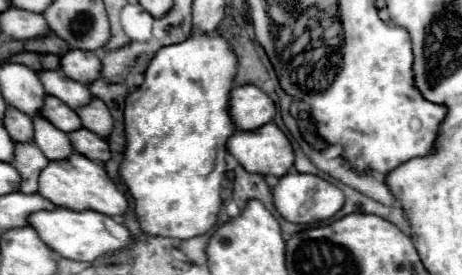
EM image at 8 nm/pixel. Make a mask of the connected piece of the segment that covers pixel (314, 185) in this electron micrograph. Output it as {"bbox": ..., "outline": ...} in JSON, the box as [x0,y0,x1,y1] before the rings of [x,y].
{"bbox":[271,173,343,223],"outline":[[[287,173],[279,179],[279,183],[271,189],[273,193],[273,205],[275,209],[291,223],[317,223],[331,219],[341,207],[343,207],[343,193],[333,183],[307,173]]]}

